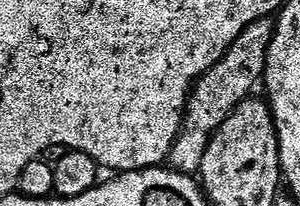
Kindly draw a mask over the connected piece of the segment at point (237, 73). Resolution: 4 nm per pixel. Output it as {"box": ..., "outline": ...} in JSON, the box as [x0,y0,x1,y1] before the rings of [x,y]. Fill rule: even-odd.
{"box":[169,17,276,176],"outline":[[[271,17],[253,21],[253,25],[246,27],[241,37],[233,41],[225,57],[221,57],[221,61],[217,61],[217,65],[206,71],[191,88],[191,97],[187,100],[187,114],[183,117],[183,128],[179,130],[179,136],[169,156],[170,166],[174,170],[183,175],[198,176],[205,149],[217,129],[221,129],[225,117],[229,117],[229,113],[237,109],[239,102],[254,92],[251,90],[254,89],[255,82],[258,84],[262,80],[269,45],[275,36],[275,24],[276,20]]]}

